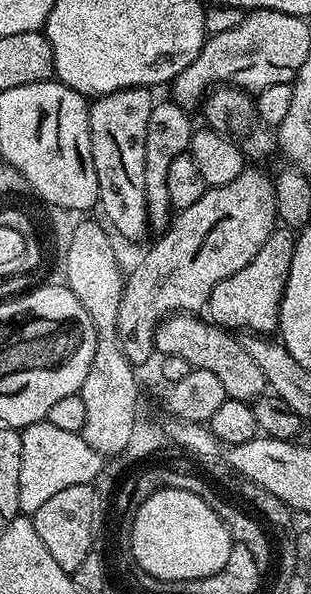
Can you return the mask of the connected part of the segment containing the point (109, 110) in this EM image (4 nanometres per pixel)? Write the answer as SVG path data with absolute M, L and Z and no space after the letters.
M135 86L134 88L126 88L118 92L110 92L102 94L95 99L88 108L88 123L90 124L90 152L94 156L94 172L98 176L98 184L100 185L100 200L98 203L99 209L104 209L106 217L112 221L111 229L121 234L124 238L129 238L130 241L136 242L139 238L144 238L150 234L148 225L148 209L146 208L146 124L150 120L150 112L154 105L153 91L143 86Z

